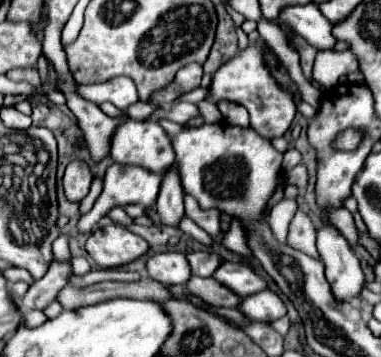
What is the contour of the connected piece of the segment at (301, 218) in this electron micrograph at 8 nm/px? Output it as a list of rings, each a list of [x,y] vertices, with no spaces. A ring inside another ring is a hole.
[[[301,209],[295,213],[291,225],[289,225],[289,235],[287,235],[287,245],[293,249],[299,249],[315,259],[319,257],[319,251],[315,247],[315,227],[313,221],[307,213],[303,213]]]

